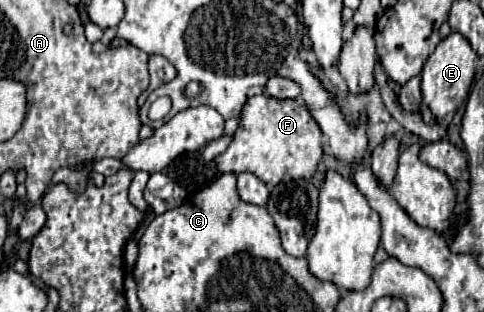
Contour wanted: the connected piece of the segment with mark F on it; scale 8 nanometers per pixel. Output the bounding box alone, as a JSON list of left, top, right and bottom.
[216,95,322,185]

